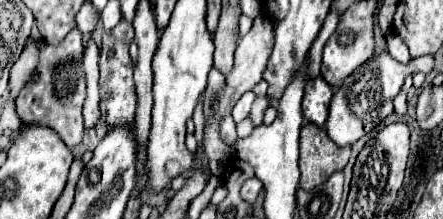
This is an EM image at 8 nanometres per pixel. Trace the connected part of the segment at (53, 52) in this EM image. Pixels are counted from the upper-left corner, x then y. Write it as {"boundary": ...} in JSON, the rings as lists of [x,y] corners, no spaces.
{"boundary":[[[79,28],[71,30],[63,44],[47,44],[41,38],[33,38],[39,46],[39,64],[37,78],[29,82],[19,98],[17,98],[17,114],[25,124],[43,124],[53,128],[69,148],[77,148],[83,142],[83,104],[87,98],[85,86],[85,70],[83,70],[83,54],[85,44]]]}

